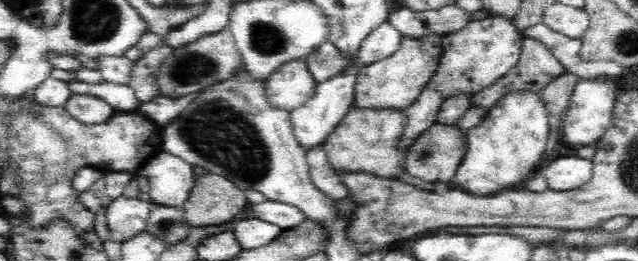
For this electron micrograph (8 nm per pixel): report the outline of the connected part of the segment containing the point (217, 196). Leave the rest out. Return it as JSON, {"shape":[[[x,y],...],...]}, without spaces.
{"shape":[[[211,173],[197,177],[195,188],[182,207],[188,225],[199,228],[225,224],[248,204],[245,191],[225,177]]]}

